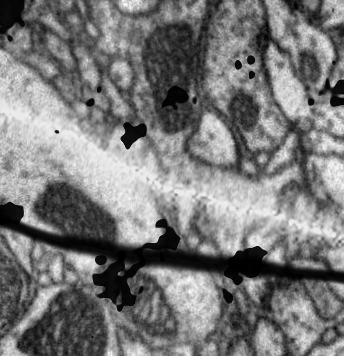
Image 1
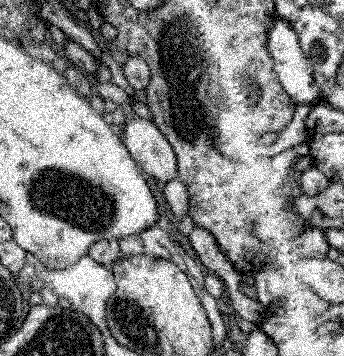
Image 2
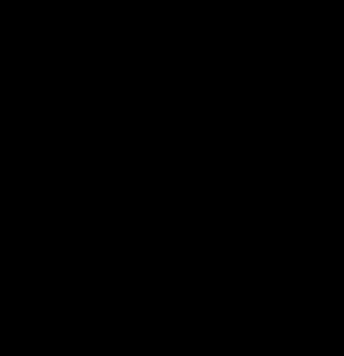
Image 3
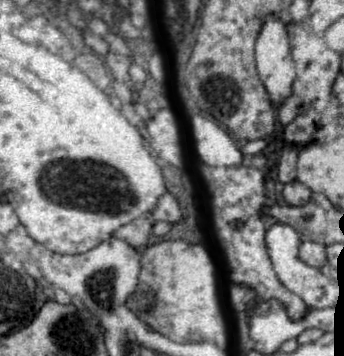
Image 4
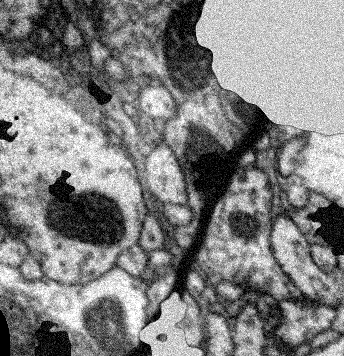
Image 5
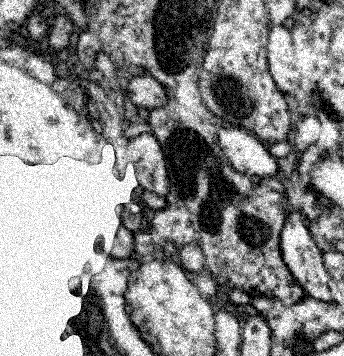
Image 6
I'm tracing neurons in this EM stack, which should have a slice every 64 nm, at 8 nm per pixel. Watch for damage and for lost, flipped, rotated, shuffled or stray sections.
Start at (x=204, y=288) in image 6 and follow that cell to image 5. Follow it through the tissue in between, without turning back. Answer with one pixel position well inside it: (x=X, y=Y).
(x=194, y=280)

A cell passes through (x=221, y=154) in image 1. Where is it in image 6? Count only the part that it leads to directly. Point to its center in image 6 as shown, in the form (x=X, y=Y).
(x=245, y=153)

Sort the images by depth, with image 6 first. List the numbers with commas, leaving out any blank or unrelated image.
6, 5, 4, 2, 1

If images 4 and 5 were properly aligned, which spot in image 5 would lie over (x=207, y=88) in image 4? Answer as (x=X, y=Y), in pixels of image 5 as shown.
(x=245, y=110)

